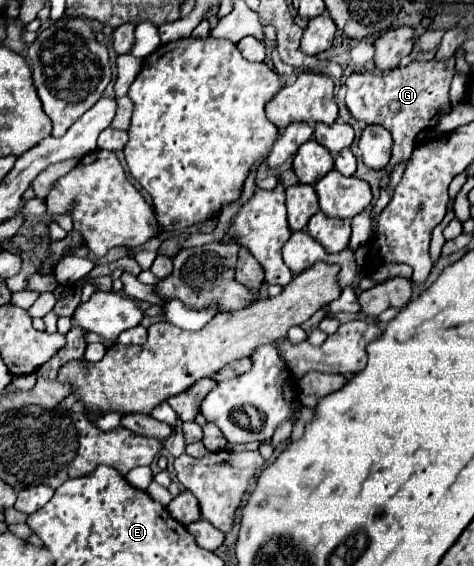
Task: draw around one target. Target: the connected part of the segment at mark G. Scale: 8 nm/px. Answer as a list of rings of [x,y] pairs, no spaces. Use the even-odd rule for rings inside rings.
[[[453,57],[437,61],[413,61],[407,67],[395,67],[387,73],[363,71],[351,73],[345,81],[345,105],[357,121],[365,123],[379,123],[393,135],[393,153],[391,161],[385,167],[387,175],[403,161],[407,161],[415,149],[415,137],[431,129],[439,123],[443,115],[451,111],[449,87],[455,75],[455,61]]]

